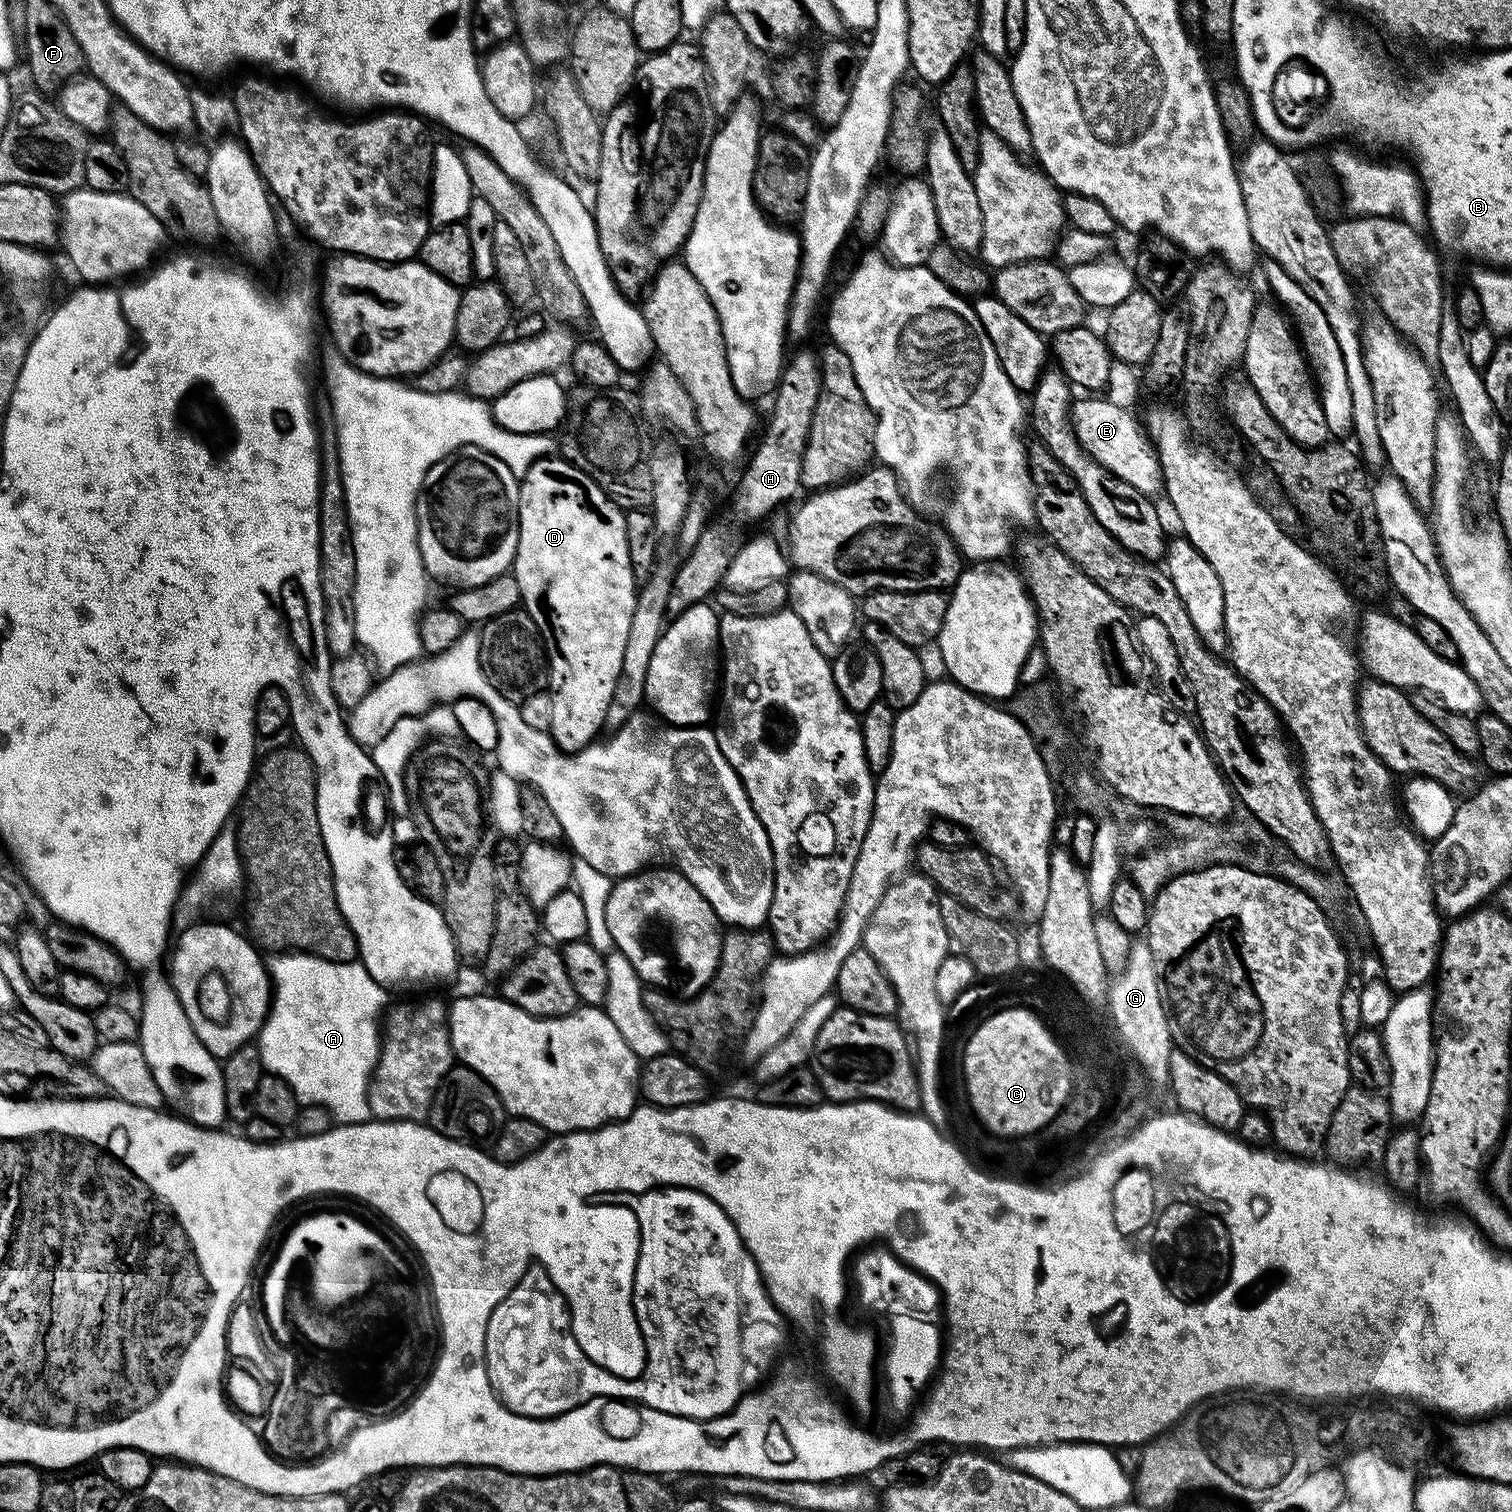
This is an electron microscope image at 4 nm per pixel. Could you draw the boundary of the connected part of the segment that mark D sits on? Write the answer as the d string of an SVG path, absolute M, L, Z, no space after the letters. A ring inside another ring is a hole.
M547 456L531 464L529 470L520 480L519 490L519 544L513 560L512 573L518 582L521 601L525 612L535 622L548 653L548 688L552 697L550 724L547 731L552 740L560 747L561 752L575 754L587 748L597 739L600 728L605 727L606 710L610 706L610 698L614 698L614 686L618 682L618 674L622 674L623 655L626 652L626 641L629 638L630 622L633 621L634 606L638 582L632 570L626 532L625 511L619 503L604 491L592 476L586 475L583 467L571 464L561 456Z

